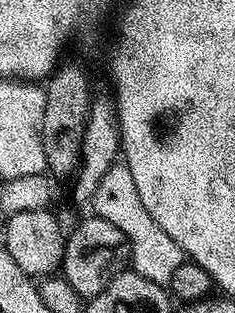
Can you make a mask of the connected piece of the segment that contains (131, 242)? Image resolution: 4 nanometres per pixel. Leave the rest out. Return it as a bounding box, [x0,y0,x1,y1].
[91,162,185,285]

